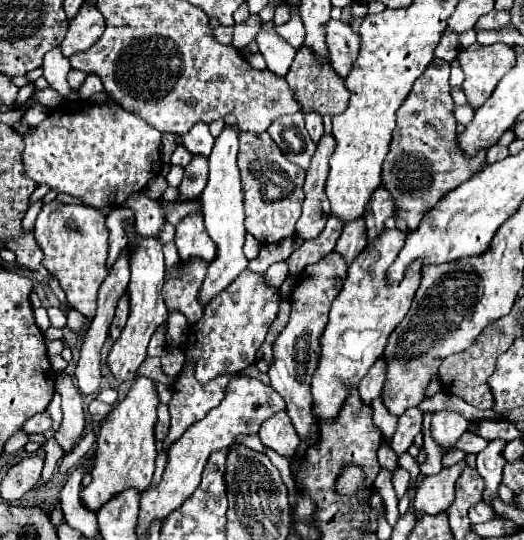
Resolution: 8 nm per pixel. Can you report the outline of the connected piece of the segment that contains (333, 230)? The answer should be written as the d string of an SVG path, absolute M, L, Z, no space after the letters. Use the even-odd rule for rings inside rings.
M331 214L327 224L325 224L325 230L317 238L305 242L299 250L295 250L291 254L291 258L287 260L289 272L297 276L297 274L301 274L305 270L305 266L319 262L319 260L323 260L323 256L333 252L341 230L343 230L343 222L335 214Z

